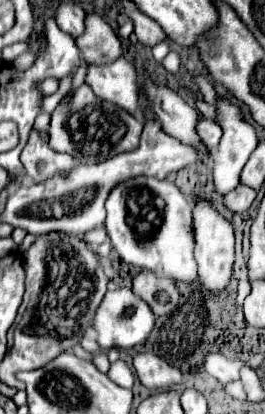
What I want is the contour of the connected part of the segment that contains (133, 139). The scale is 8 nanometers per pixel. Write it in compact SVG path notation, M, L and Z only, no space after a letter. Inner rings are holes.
M80 87L72 97L64 97L56 111L52 113L50 121L50 147L60 153L72 155L78 163L100 163L106 157L134 151L140 141L144 123L130 115L128 111L122 111L120 107L114 107L112 103L102 103L96 99L96 95L90 91L90 87Z

